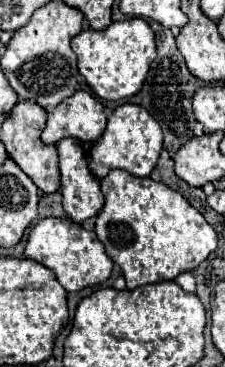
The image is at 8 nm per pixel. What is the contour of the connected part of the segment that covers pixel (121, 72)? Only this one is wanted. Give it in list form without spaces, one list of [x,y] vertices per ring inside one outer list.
[[[127,18],[109,24],[105,30],[87,28],[71,40],[79,60],[79,72],[85,76],[91,90],[103,100],[121,100],[137,94],[145,74],[155,58],[155,32],[141,18]]]

